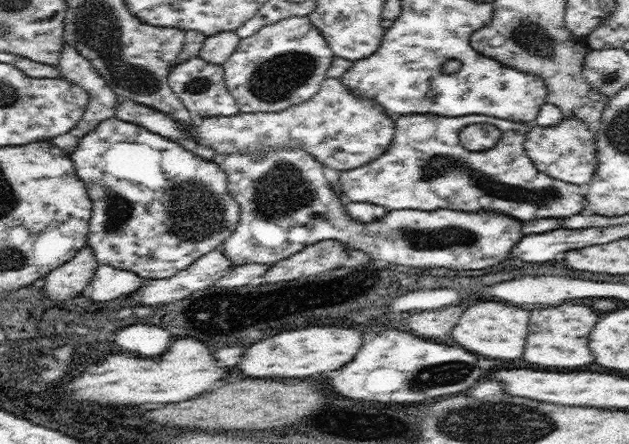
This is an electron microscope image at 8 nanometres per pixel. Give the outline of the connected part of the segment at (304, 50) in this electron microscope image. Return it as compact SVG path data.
M294 16L265 25L257 33L242 38L235 52L222 66L226 89L235 98L240 112L280 112L289 106L310 100L321 88L334 59L331 47L308 17Z

